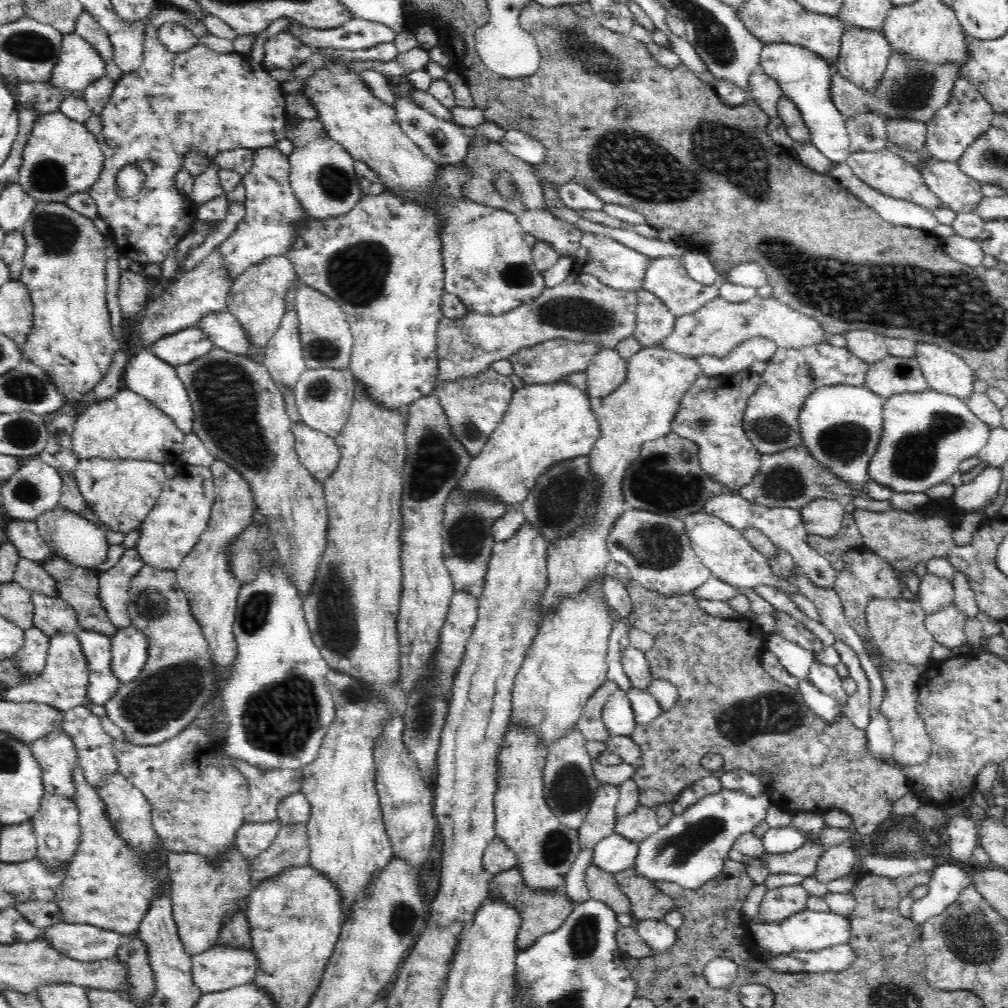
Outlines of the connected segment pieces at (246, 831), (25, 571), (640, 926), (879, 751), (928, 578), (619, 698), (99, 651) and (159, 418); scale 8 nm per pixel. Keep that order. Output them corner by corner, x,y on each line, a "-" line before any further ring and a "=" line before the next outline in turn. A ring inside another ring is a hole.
278,820
263,823
244,823
237,832
237,850
247,860
258,856
275,840
281,825
=
28,558
18,559
13,581
20,584
30,592
39,592
48,597
58,596
53,578
44,570
38,562
=
641,920
634,923
637,933
653,953
668,952
676,942
676,929
661,920
=
876,709
870,710
870,720
865,728
869,739
869,750
879,760
888,760
893,756
895,740
891,734
889,722
884,715
=
927,571
921,579
919,593
921,606
927,613
955,600
953,581
950,581
948,577
930,573
930,571
=
624,689
616,690
606,701
602,718
611,736
631,737
637,722
=
82,628
78,630
77,635
87,662
87,696
92,702
103,705
120,686
109,668
111,637
=
122,388
111,398
91,403
81,410
73,426
71,449
80,460
143,460
164,464
181,454
185,434
161,410
140,395

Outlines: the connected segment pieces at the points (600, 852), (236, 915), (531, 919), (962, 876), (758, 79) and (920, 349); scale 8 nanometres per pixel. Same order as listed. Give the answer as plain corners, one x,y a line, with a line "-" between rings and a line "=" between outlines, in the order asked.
614,832
596,843
593,848
592,863
602,873
617,874
631,868
637,850
638,843
630,842
=
250,896
238,899
239,907
221,918
221,928
217,936
215,946
231,948
232,950
247,950
253,952
252,927
248,924
248,904
=
516,868
494,876
492,882
488,884
488,890
491,902
496,902
496,900
505,902
520,917
520,926
516,935
516,946
520,951
530,948
544,934
550,934
550,932
558,930
574,908
573,904
560,891
545,892
526,889
526,885
522,883
522,875
518,873
=
945,863
933,869
926,896
914,900
911,918
922,926
927,918
942,914
948,906
956,902
958,895
971,884
967,872
957,864
=
759,67
750,76
750,91
754,101
768,117
777,116
777,102
782,94
779,84
=
915,344
916,356
927,389
968,403
974,392
974,371
963,358
934,344

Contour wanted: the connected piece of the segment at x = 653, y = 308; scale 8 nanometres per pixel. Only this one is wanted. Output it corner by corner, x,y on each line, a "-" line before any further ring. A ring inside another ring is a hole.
638,290
636,297
637,318
633,336
645,347
650,347
672,334
677,317
650,290

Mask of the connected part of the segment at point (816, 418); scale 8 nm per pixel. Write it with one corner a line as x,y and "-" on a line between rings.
822,386
806,398
797,416
801,444
824,468
847,486
849,494
867,496
864,486
872,481
869,462
881,435
881,410
884,402
862,387

